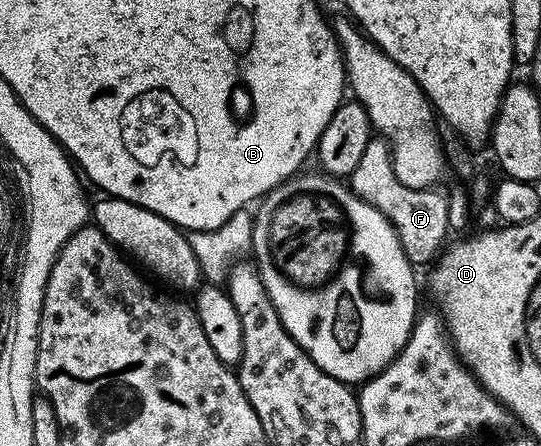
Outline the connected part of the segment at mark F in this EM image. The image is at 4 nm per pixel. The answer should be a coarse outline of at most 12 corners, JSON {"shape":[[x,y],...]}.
{"shape":[[370,138],[348,186],[380,209],[411,265],[437,260],[447,196],[409,188]]}

